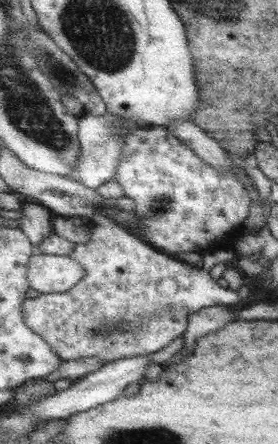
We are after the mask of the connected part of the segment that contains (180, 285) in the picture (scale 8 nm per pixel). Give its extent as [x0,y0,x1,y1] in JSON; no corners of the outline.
[22,221,253,362]

